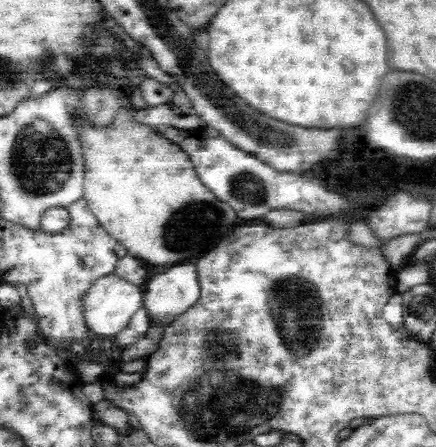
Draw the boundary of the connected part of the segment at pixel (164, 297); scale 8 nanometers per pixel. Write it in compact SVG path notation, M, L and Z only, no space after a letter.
M182 263L174 265L168 271L158 271L154 277L149 277L147 283L142 287L142 306L148 311L151 327L170 326L174 319L182 313L188 312L200 298L199 279L197 279L197 268L194 263Z

